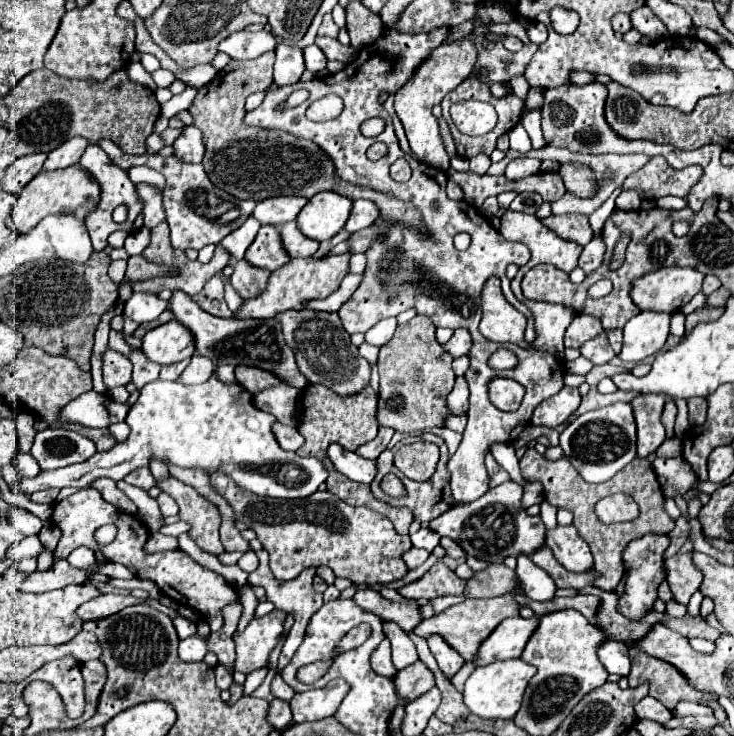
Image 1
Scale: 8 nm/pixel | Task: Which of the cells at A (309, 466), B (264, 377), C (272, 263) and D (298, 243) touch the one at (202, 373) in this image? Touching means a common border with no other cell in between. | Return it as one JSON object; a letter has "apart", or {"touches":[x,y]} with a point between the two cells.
{"A":{"touches":[195,383]},"B":"apart","C":"apart","D":"apart"}

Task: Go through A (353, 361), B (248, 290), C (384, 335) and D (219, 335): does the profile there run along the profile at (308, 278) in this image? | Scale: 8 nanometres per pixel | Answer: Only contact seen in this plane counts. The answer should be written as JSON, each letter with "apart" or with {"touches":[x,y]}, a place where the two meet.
{"A":{"touches":[289,310]},"B":{"touches":[261,290]},"C":"apart","D":{"touches":[253,318]}}

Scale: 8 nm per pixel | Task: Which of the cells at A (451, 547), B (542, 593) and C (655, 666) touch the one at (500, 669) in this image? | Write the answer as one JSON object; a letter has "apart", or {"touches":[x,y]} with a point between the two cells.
{"A":"apart","B":"apart","C":"apart"}

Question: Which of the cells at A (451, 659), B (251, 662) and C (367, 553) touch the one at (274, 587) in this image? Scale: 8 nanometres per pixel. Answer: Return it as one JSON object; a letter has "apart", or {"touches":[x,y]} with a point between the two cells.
{"A":"apart","B":{"touches":[281,610]},"C":{"touches":[279,578]}}

